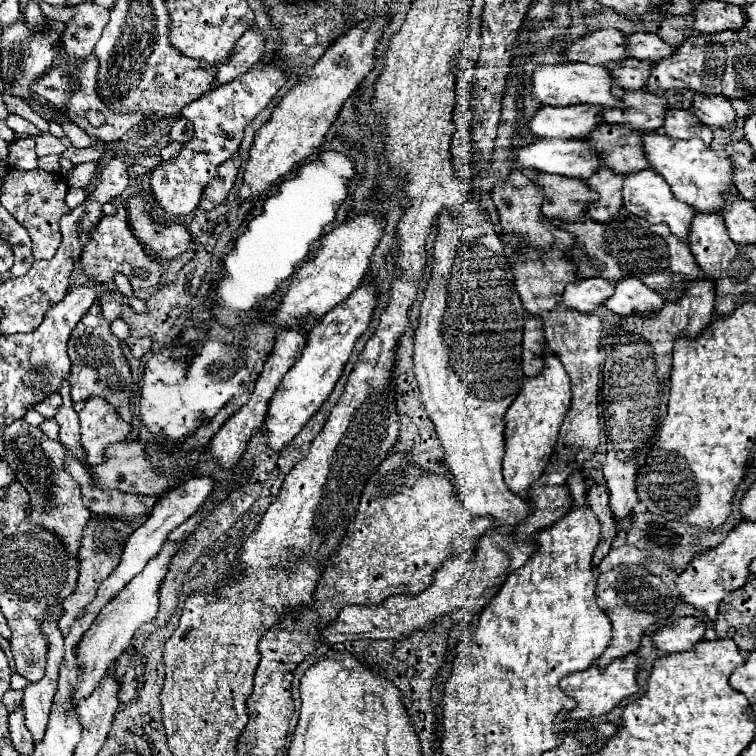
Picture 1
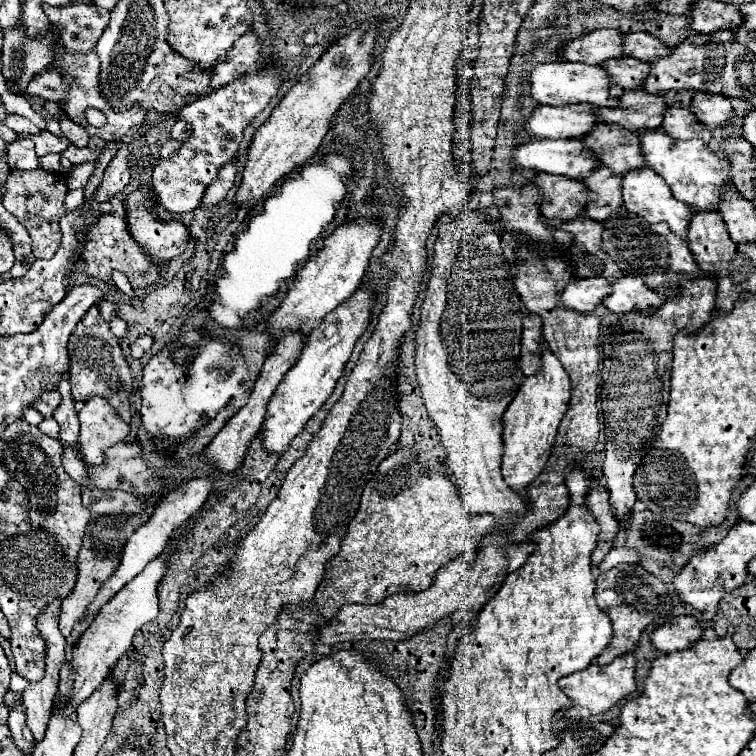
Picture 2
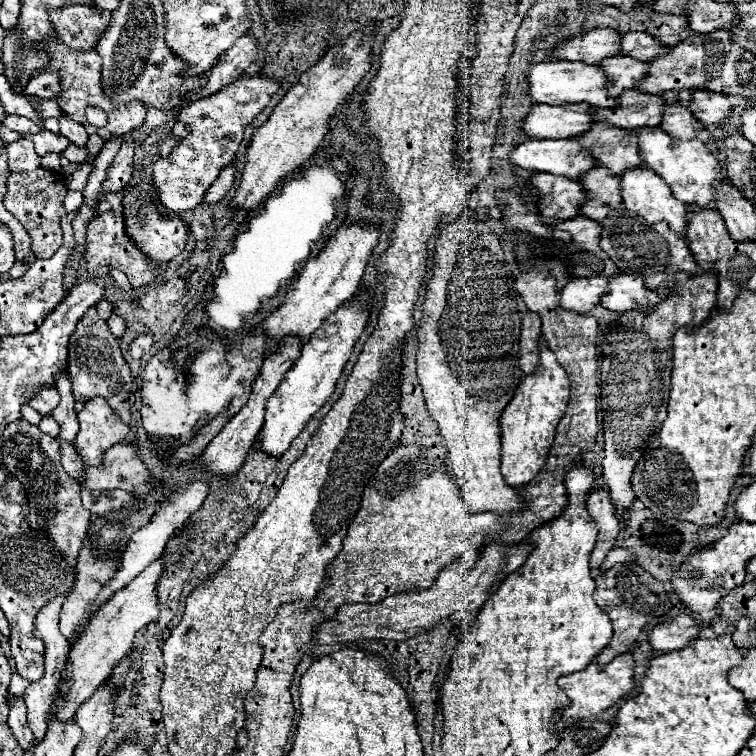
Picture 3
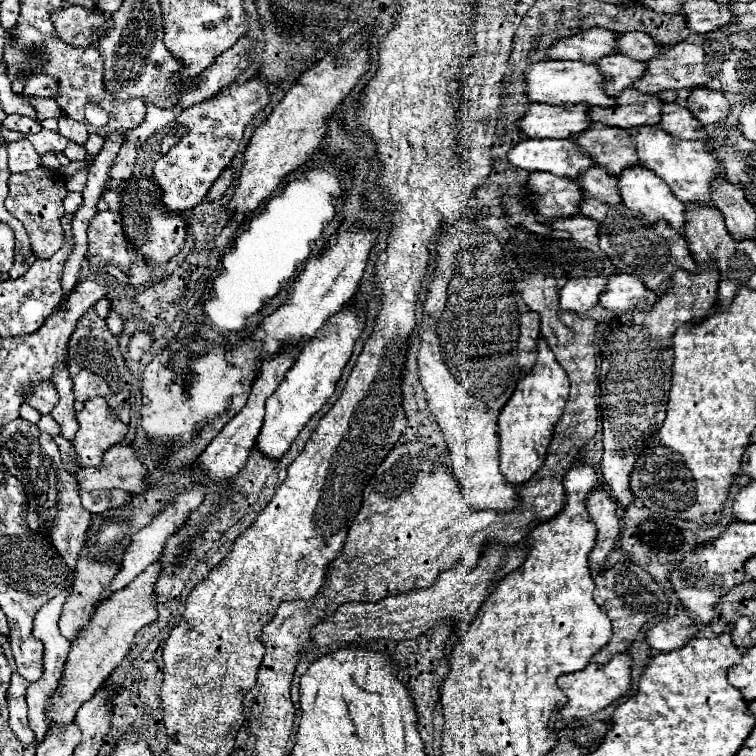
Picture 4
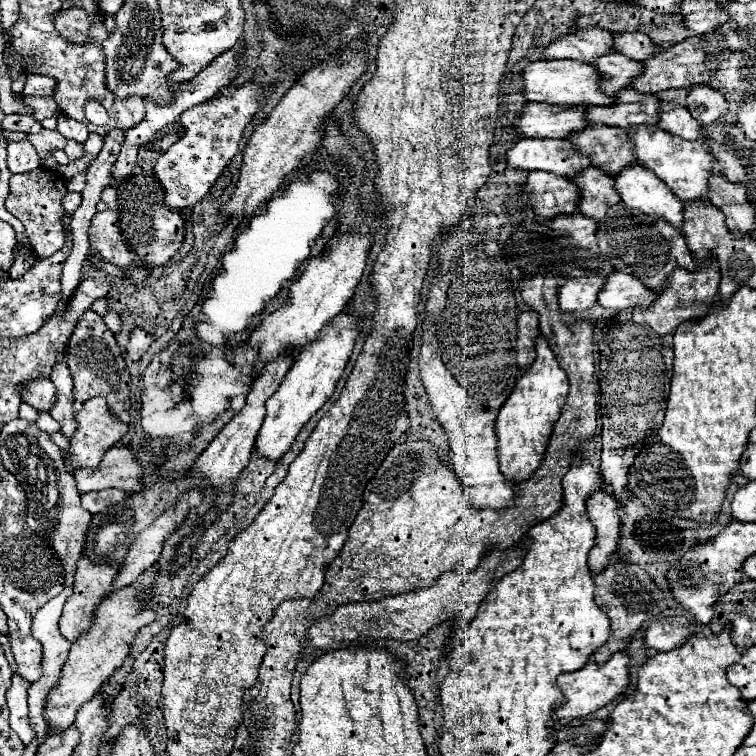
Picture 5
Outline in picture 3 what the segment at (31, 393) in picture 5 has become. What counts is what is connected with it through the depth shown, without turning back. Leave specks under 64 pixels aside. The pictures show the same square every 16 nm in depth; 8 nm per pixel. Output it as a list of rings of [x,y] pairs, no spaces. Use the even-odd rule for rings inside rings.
[[[40,388],[38,396],[32,400],[32,408],[38,410],[42,416],[50,416],[52,410],[58,406],[60,402],[60,394],[58,390],[52,390],[52,388]]]

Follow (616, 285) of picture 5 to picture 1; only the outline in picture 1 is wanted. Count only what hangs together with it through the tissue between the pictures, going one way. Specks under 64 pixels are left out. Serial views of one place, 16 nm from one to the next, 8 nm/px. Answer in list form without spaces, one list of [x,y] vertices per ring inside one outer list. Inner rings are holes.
[[[628,276],[616,282],[616,292],[612,298],[606,300],[604,306],[618,316],[630,316],[630,314],[644,316],[660,312],[664,300],[656,290],[648,288],[640,278]]]

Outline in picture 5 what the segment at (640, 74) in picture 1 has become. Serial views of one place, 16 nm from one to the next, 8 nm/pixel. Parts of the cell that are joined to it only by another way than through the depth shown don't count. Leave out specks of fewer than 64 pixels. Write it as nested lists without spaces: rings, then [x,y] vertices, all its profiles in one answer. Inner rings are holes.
[[[618,52],[602,56],[596,62],[596,68],[600,68],[600,74],[604,76],[604,92],[608,96],[616,96],[620,90],[628,88],[634,78],[638,78],[644,70],[644,62],[636,62],[628,56],[620,56]]]

